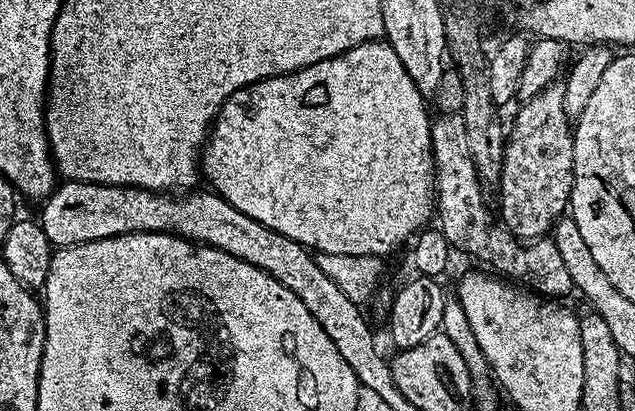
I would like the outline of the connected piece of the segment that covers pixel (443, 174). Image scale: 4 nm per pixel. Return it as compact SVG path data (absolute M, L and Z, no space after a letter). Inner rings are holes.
M444 113L437 121L435 118L431 126L432 158L436 174L434 209L438 214L438 227L446 235L453 250L465 249L470 256L501 269L496 271L541 297L564 299L568 292L572 293L574 286L570 274L566 271L565 261L552 239L537 239L525 243L498 220L493 210L492 213L488 210L482 182L476 175L474 163L468 157L466 123L460 114Z

